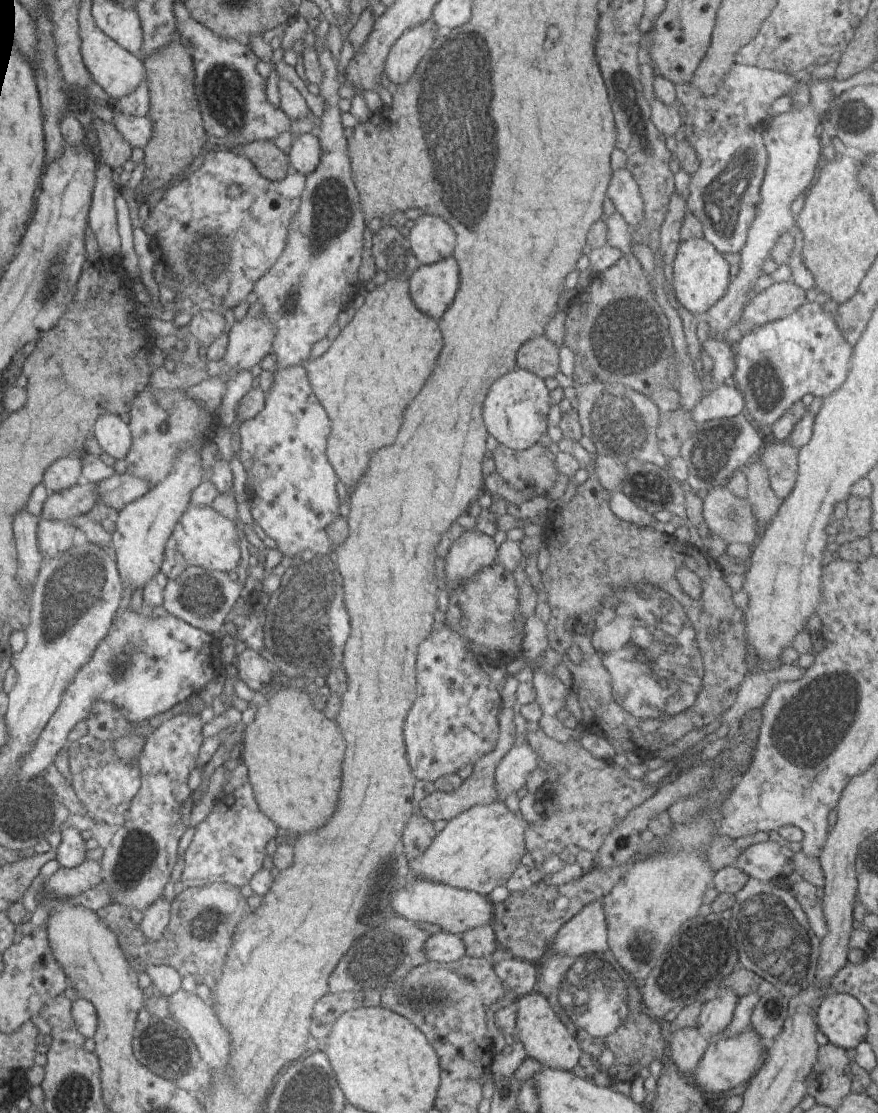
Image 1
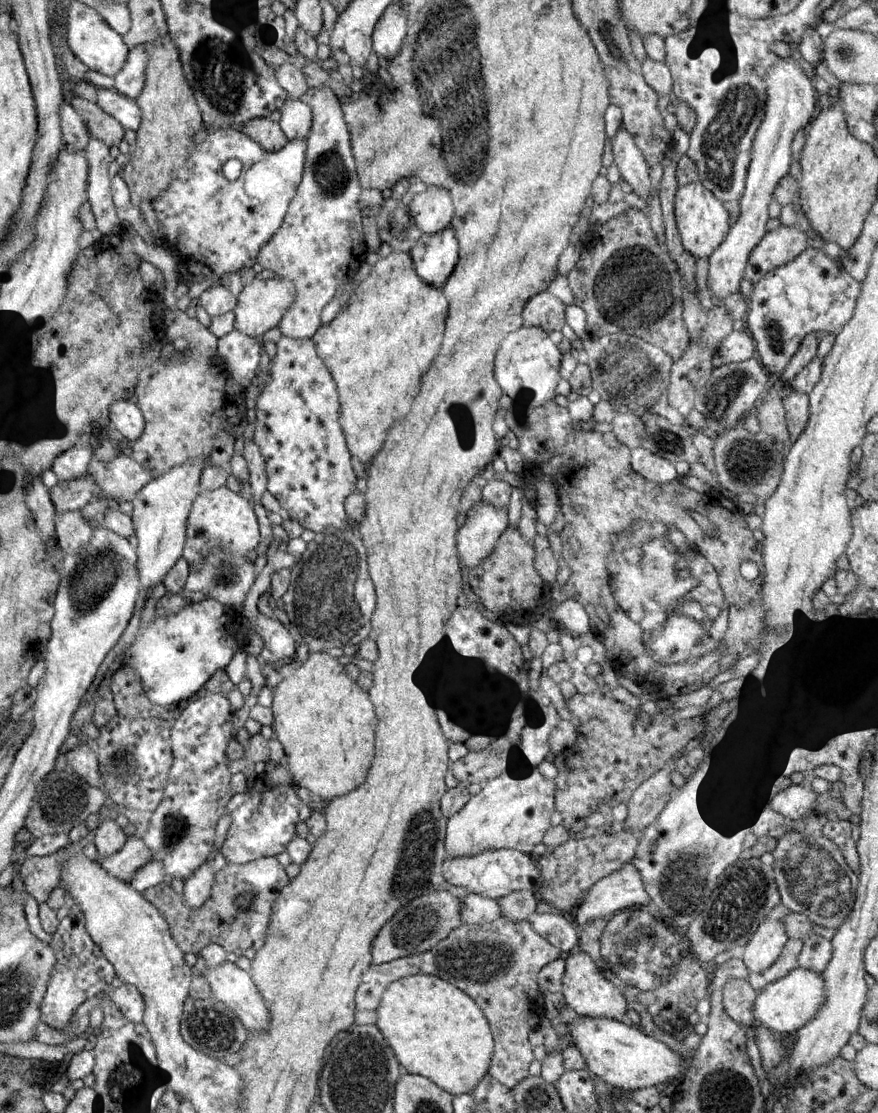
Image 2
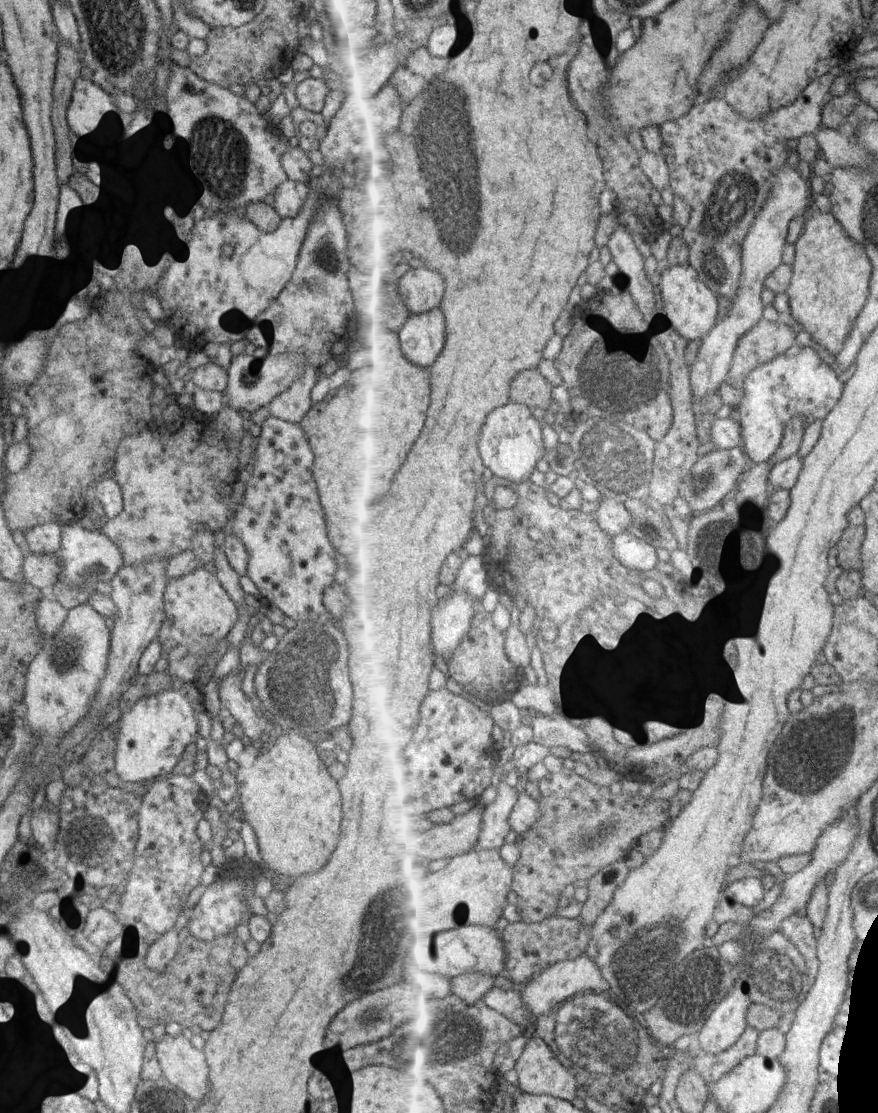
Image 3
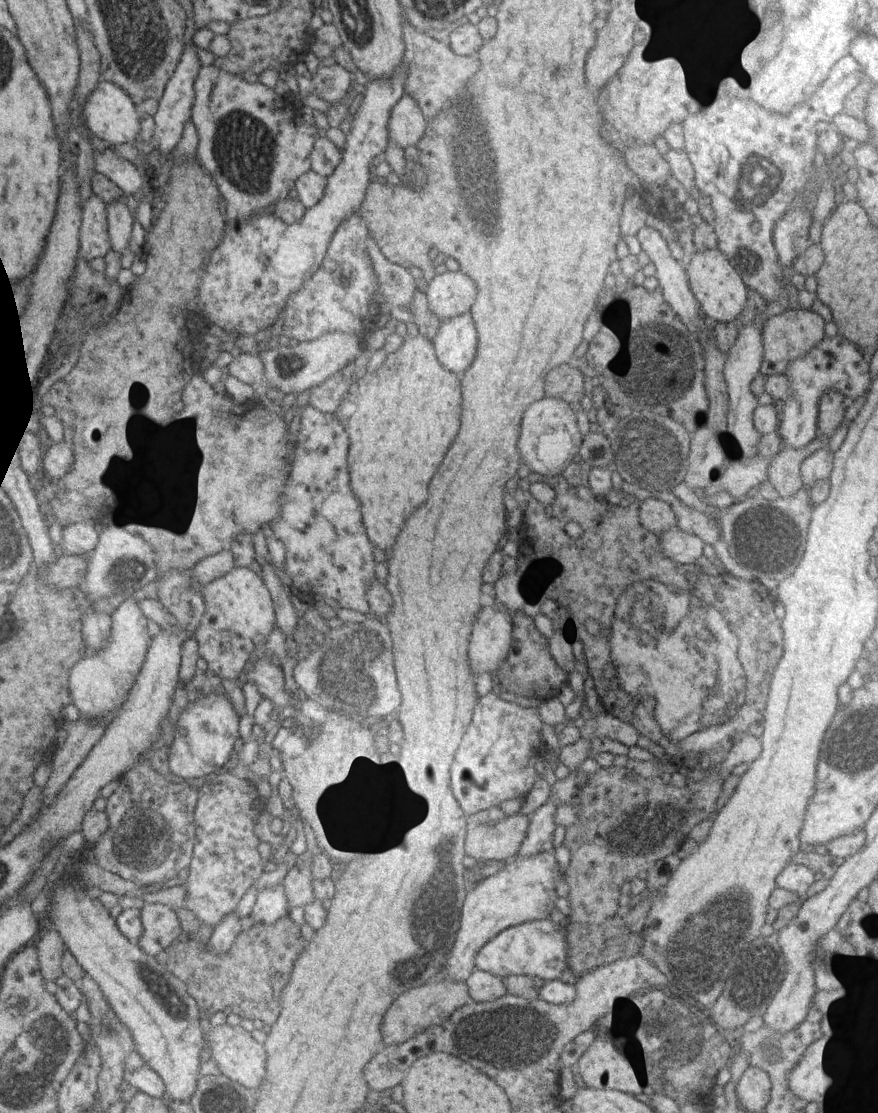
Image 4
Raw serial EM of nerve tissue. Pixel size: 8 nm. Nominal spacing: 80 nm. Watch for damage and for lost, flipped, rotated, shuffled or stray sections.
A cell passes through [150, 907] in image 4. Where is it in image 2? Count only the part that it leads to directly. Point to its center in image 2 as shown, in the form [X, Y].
[128, 862]

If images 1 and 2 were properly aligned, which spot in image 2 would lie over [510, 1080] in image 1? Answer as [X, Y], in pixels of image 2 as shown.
[560, 1038]

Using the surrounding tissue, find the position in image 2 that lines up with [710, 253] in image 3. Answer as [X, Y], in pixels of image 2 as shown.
[718, 166]

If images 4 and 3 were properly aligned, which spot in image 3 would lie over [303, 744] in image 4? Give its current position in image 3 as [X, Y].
[254, 751]

